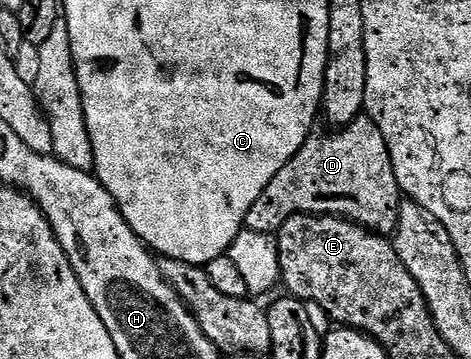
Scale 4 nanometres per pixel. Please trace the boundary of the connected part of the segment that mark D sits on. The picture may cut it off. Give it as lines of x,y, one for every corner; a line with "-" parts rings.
366,113
354,119
349,125
338,129
316,129
311,136
297,149
297,153
269,185
265,185
265,193
253,201
253,209
247,214
246,230
274,235
294,215
337,215
350,217
354,222
368,227
370,231
384,237
391,237
398,225
398,211
401,192
397,173
393,173
393,161
389,157
389,145
385,145
385,136
381,129

